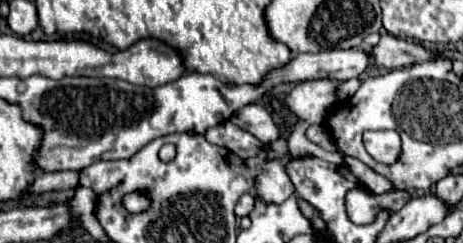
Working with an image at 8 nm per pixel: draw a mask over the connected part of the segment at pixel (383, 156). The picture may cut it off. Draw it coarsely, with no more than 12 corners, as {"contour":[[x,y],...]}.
{"contour":[[366,131],[366,151],[380,163],[400,155],[398,131]]}

